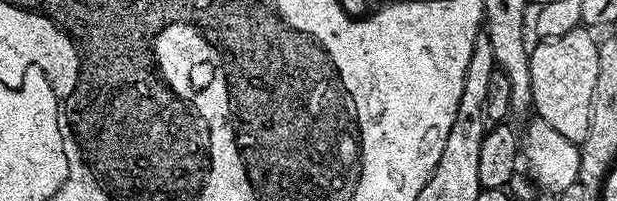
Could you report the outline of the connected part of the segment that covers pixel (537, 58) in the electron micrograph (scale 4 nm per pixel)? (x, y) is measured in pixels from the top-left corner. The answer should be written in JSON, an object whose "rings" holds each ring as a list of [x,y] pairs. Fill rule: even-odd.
{"rings":[[[577,28],[566,32],[566,36],[558,36],[541,41],[540,46],[533,45],[530,50],[530,84],[532,85],[532,105],[535,113],[550,128],[555,128],[566,140],[577,144],[584,142],[590,132],[590,112],[592,111],[592,97],[594,84],[598,84],[598,42],[592,39],[589,31]]]}

